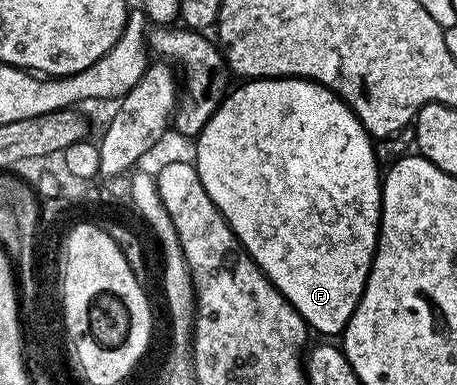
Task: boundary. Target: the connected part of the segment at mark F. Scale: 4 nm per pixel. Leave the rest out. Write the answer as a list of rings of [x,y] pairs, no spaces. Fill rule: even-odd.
[[[258,78],[240,85],[244,86],[237,90],[235,87],[229,93],[196,139],[197,158],[194,165],[202,180],[202,188],[206,188],[210,200],[214,200],[214,204],[236,233],[236,238],[248,249],[249,256],[259,264],[264,275],[280,289],[285,300],[302,315],[309,327],[315,333],[317,330],[324,334],[320,336],[343,335],[344,326],[350,320],[364,291],[372,267],[372,257],[376,254],[376,235],[380,233],[382,170],[379,170],[381,167],[378,165],[373,139],[364,125],[356,119],[356,113],[348,107],[347,102],[334,91],[319,86],[317,82],[309,82],[307,78]]]

